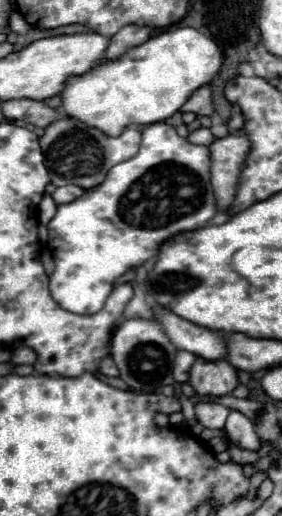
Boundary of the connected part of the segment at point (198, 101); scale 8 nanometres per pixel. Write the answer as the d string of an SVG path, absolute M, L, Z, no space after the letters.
M202 86L200 90L196 90L196 94L192 94L188 98L188 102L180 108L180 112L194 112L198 116L212 116L214 114L214 106L212 106L212 92L208 86Z

